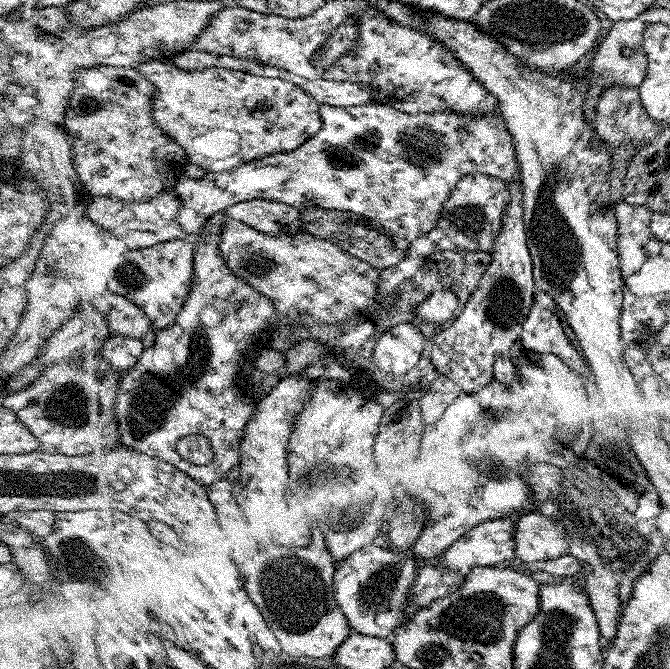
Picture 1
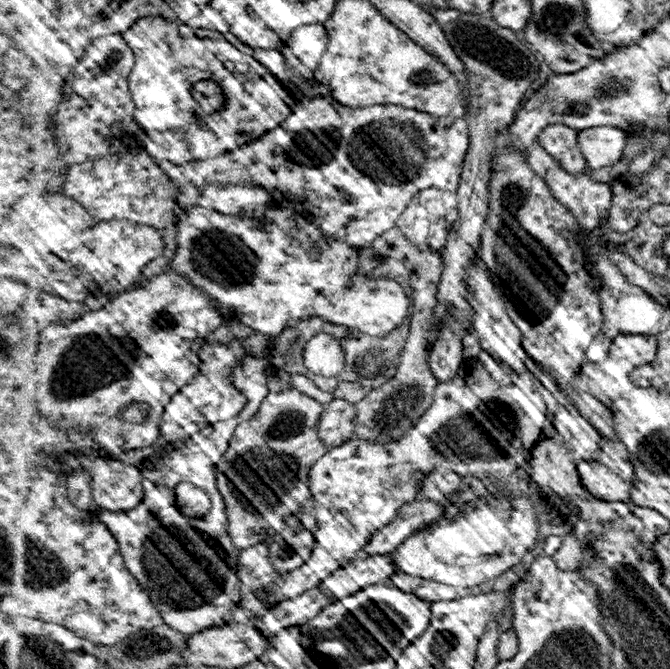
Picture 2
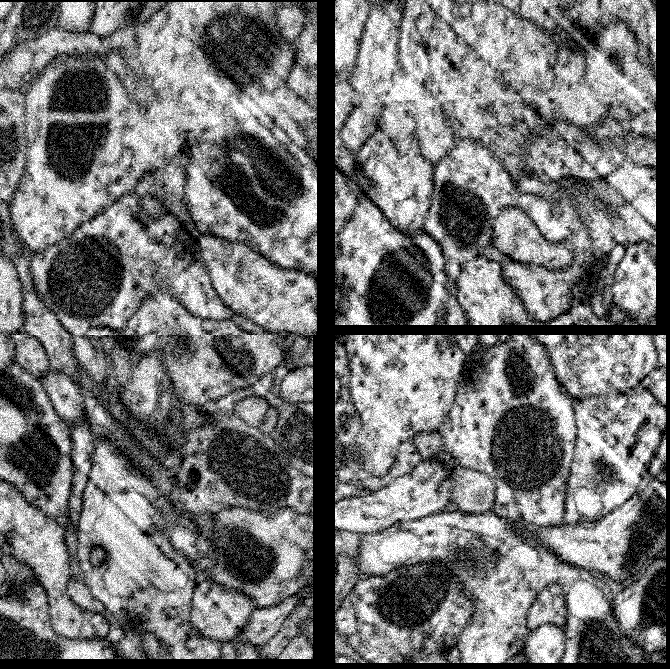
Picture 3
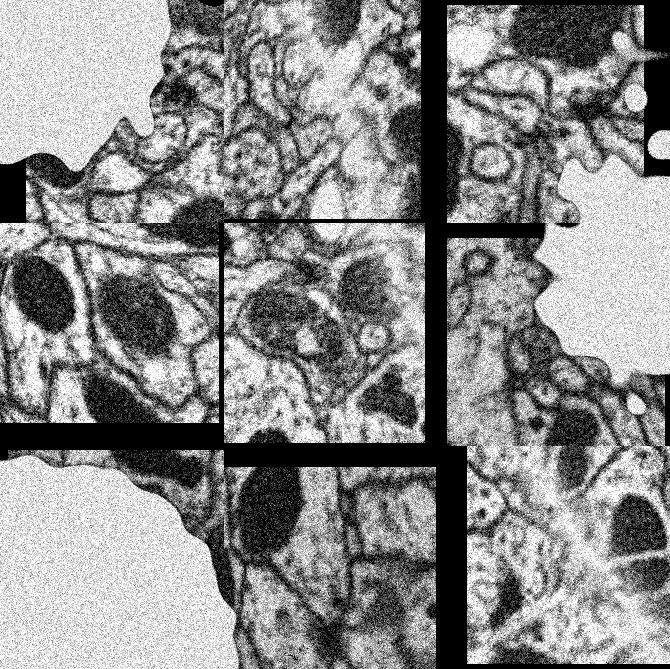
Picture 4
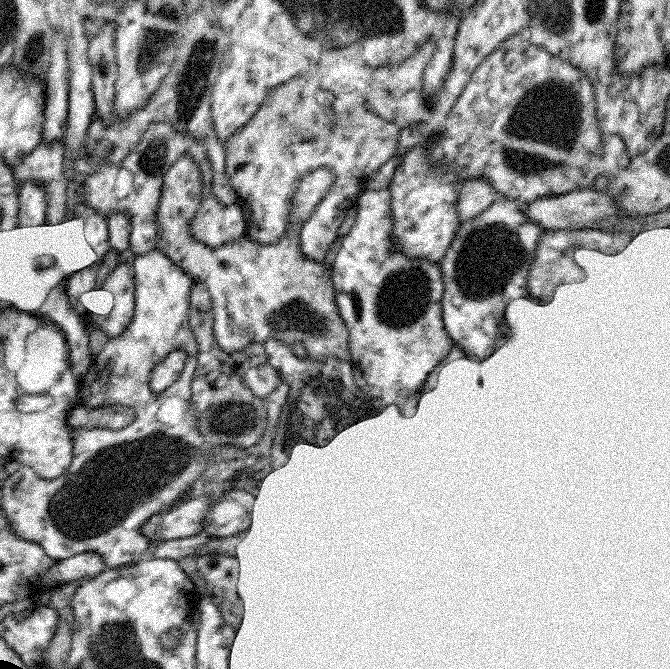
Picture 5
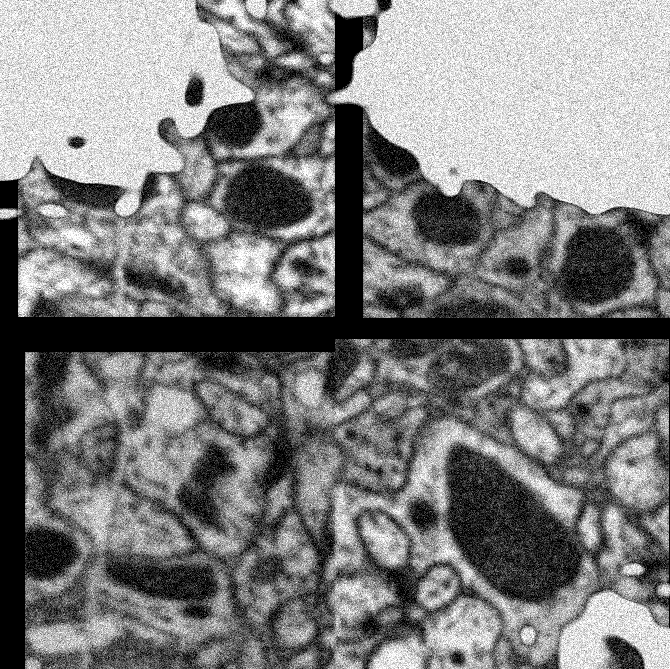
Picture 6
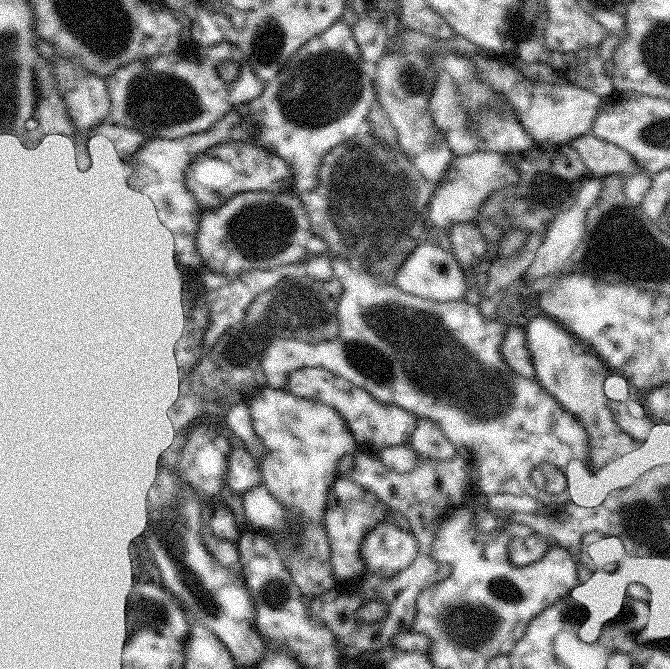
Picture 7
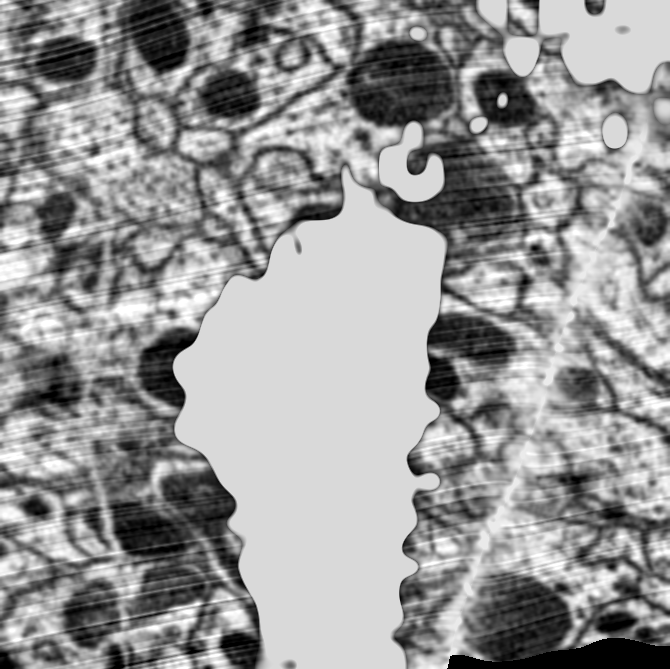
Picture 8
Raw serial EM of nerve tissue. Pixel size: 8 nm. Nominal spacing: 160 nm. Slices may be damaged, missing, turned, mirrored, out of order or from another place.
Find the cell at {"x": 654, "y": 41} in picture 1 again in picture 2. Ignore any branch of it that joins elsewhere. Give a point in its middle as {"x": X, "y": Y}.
{"x": 604, "y": 146}

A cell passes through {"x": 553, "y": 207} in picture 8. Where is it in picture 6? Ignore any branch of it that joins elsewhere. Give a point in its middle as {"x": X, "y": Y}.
{"x": 596, "y": 354}

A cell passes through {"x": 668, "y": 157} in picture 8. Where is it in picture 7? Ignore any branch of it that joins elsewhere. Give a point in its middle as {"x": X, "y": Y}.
{"x": 606, "y": 159}

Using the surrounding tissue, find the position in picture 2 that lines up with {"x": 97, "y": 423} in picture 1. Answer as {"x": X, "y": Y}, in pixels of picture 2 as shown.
{"x": 31, "y": 372}

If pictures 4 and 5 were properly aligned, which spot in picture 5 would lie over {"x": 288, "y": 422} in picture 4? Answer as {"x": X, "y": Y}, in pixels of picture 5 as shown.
{"x": 363, "y": 336}

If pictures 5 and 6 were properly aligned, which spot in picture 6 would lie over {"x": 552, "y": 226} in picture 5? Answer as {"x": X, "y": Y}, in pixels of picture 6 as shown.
{"x": 214, "y": 142}

